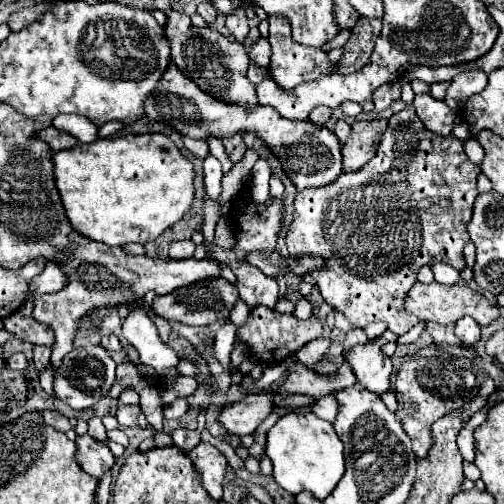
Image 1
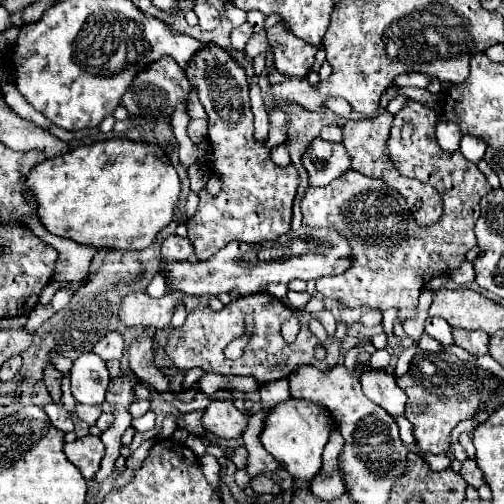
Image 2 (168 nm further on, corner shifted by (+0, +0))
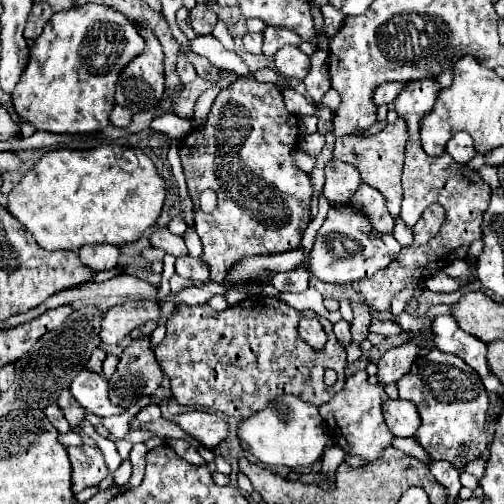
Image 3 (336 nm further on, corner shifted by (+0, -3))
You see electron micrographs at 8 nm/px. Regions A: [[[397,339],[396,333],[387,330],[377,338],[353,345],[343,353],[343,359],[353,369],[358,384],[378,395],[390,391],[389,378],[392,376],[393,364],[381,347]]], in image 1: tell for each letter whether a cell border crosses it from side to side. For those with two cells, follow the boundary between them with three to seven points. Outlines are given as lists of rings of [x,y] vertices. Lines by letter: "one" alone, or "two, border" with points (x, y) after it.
A: one

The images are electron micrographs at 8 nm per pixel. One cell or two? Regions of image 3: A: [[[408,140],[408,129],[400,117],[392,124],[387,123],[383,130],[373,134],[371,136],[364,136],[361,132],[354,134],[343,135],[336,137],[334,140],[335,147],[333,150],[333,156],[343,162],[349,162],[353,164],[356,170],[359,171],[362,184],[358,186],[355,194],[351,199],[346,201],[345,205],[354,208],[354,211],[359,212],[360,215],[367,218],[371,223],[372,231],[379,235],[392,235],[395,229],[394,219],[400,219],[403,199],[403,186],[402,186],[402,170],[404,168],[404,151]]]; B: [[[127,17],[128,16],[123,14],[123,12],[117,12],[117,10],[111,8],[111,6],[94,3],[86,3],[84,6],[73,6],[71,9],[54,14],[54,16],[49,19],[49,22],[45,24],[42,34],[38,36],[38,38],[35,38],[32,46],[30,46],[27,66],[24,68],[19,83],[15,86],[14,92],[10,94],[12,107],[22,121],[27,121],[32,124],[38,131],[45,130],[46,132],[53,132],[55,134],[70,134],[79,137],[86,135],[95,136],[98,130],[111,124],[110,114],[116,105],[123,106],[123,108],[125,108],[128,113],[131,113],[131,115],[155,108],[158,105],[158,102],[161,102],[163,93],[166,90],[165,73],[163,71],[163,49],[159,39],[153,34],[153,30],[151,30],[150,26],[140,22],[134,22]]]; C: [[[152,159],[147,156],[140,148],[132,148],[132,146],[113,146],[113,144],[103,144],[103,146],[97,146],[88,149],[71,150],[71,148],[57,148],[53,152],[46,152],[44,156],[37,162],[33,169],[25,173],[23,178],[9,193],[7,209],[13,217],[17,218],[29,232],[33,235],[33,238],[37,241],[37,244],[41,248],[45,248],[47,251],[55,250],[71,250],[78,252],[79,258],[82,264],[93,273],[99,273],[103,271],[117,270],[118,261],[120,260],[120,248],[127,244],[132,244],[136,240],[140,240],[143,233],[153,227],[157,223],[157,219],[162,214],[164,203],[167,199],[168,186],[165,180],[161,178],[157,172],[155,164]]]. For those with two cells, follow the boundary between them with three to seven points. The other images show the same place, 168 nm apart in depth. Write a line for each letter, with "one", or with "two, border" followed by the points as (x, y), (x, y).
A: two, border (362, 183), (371, 185), (383, 196), (385, 205), (393, 219)
B: two, border (136, 22), (137, 30), (145, 40), (145, 49), (118, 76), (113, 97), (116, 104)
C: two, border (119, 249), (106, 243), (94, 243), (86, 244), (78, 251)

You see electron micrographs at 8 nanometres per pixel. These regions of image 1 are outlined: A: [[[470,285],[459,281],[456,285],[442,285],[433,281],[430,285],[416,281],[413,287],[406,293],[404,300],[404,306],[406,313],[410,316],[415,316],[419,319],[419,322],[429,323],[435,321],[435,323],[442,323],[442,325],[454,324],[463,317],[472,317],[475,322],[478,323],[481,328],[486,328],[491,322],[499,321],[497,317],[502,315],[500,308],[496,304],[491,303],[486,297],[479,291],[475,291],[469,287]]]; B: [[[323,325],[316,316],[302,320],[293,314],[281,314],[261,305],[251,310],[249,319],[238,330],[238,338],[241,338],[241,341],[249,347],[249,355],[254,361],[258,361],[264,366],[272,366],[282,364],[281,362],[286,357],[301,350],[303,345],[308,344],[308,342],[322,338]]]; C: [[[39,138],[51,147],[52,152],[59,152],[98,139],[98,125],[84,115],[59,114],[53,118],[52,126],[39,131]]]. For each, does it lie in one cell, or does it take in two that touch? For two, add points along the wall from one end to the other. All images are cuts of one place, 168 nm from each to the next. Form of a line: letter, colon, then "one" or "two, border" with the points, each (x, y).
A: one
B: one
C: two, border (52, 126), (54, 125), (68, 132), (79, 142)

